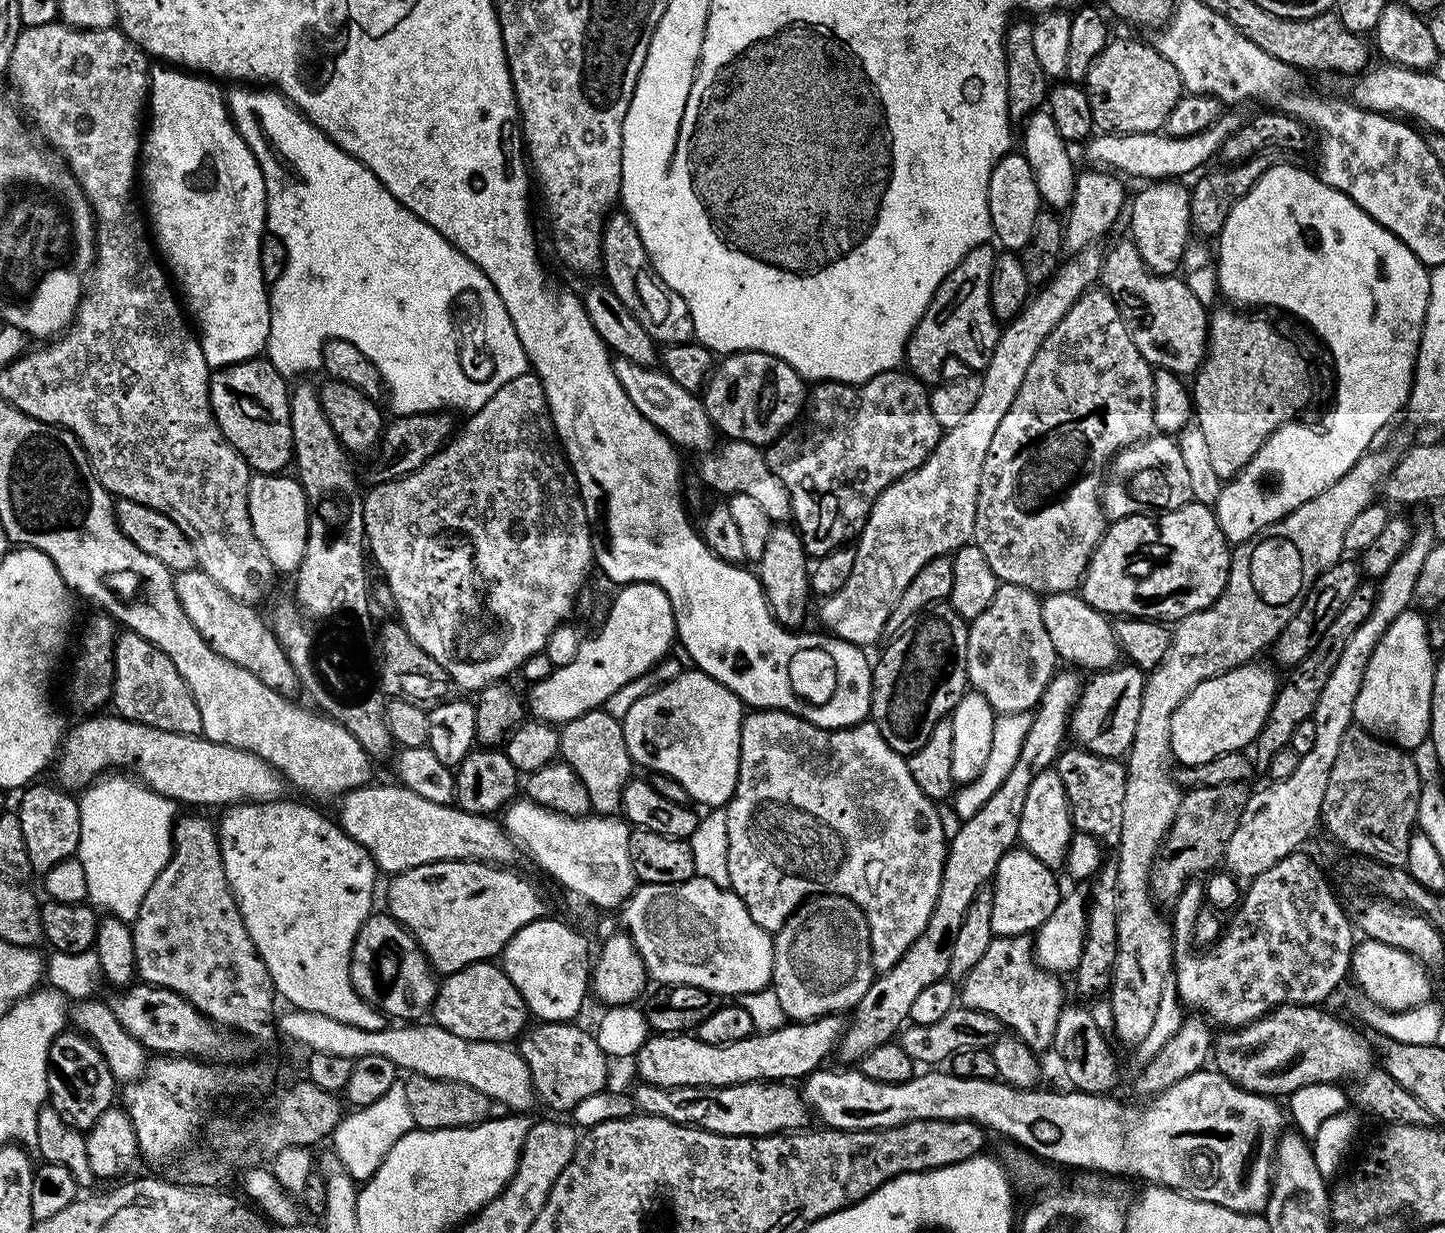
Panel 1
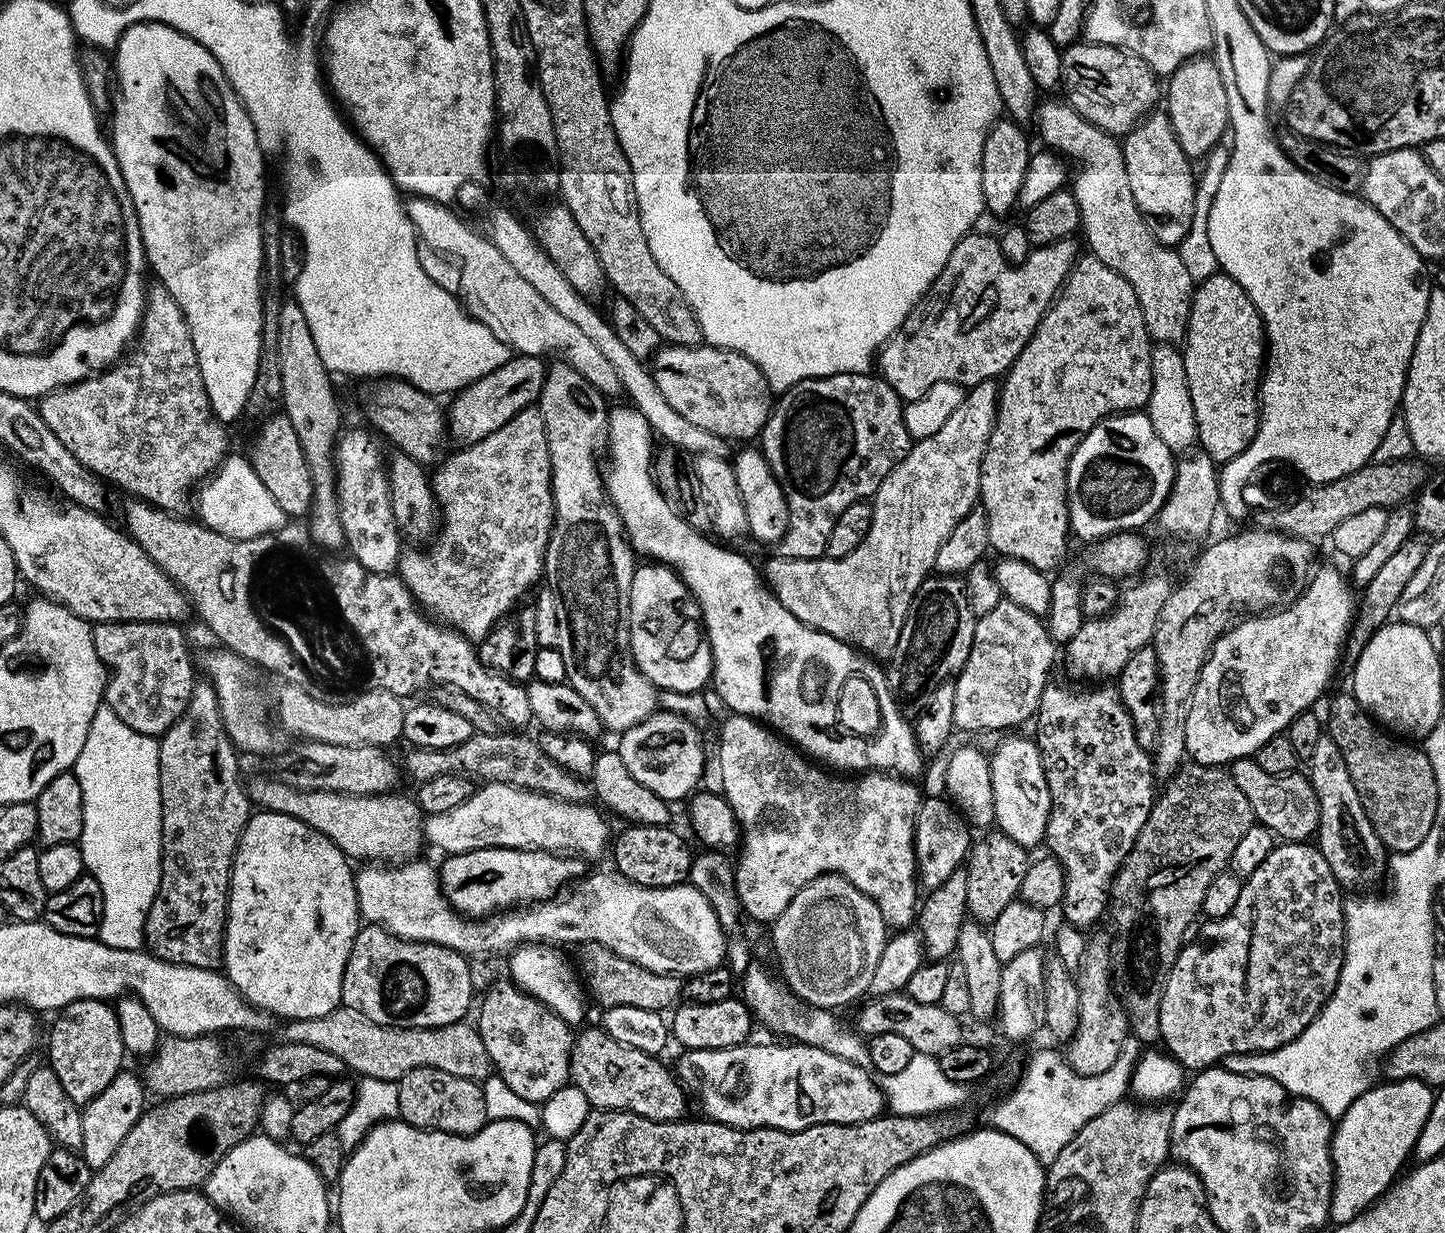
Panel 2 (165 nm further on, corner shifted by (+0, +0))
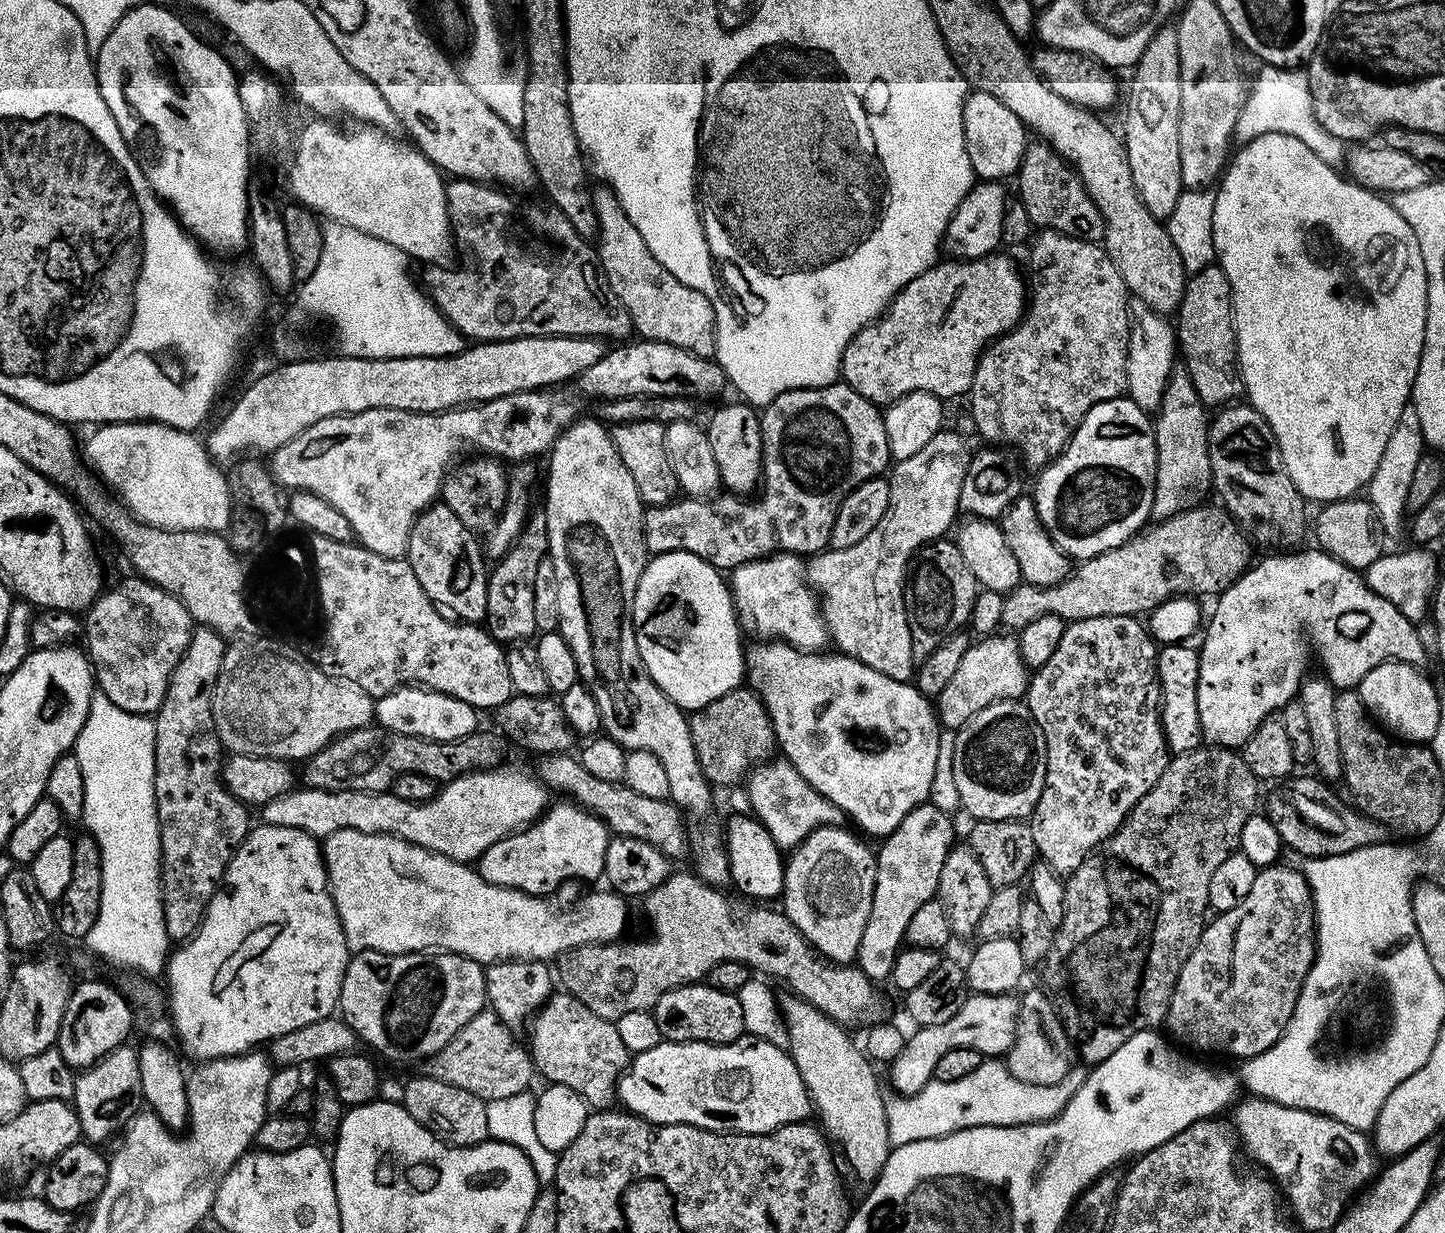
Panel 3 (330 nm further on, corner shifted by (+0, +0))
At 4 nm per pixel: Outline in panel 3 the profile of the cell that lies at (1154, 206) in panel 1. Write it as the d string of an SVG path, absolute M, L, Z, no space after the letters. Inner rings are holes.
M1165 26L1157 30L1154 38L1150 38L1144 53L1140 55L1140 60L1134 66L1133 72L1136 73L1132 76L1132 89L1128 92L1128 113L1124 116L1124 132L1122 131L1124 149L1130 162L1130 174L1134 174L1134 186L1138 190L1146 210L1150 210L1150 214L1154 214L1156 220L1164 222L1167 221L1170 214L1174 214L1174 206L1178 206L1178 198L1181 192L1185 191L1185 186L1182 182L1182 158L1178 154L1178 122L1180 121L1180 111L1182 110L1182 74L1180 73L1180 58L1178 56L1178 34L1175 27Z

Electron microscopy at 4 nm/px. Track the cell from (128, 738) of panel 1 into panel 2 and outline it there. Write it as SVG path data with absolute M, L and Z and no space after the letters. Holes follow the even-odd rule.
M275 778L267 779L247 785L248 798L253 805L270 812L290 814L306 822L306 826L317 828L353 861L403 862L419 857L420 847L425 847L425 817L411 795L351 796L345 792L307 792L301 788L292 788Z

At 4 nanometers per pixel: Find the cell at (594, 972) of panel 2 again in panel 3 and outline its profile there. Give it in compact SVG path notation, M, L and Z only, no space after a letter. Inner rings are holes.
M680 870L673 871L672 875L668 877L666 882L662 882L662 886L658 886L647 896L643 897L642 904L644 904L644 912L648 915L648 920L652 923L652 933L649 934L648 940L628 940L629 938L621 938L615 942L606 944L583 944L577 948L570 948L567 952L559 957L560 972L558 968L558 980L562 983L563 991L568 992L574 998L578 998L590 1010L594 1010L594 1014L598 1014L598 1018L606 1018L607 1020L615 1022L618 1018L622 1018L622 1014L634 1014L635 1012L652 1012L656 1007L658 998L662 998L662 994L666 994L670 990L682 987L683 984L695 984L703 981L707 977L708 971L714 967L718 962L726 962L727 960L740 960L742 963L748 965L749 969L758 971L765 977L771 978L773 976L776 980L781 980L784 984L789 984L795 995L804 999L807 1003L812 1003L822 1014L828 1016L832 1020L843 1026L851 1026L850 1024L864 1024L863 1026L871 1026L877 1023L880 1012L880 992L879 987L874 986L873 980L868 977L859 966L841 966L834 964L824 956L821 956L815 948L808 945L802 938L802 934L795 928L793 924L788 921L788 917L784 915L783 911L776 910L771 912L771 907L768 906L752 906L749 912L744 912L739 916L736 913L736 908L723 895L725 894L721 889L713 888L711 884L700 879L699 876L693 874L691 871L680 872Z

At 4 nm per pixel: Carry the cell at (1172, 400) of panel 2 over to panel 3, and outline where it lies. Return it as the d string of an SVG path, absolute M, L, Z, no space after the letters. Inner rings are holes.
M1133 299L1130 304L1128 322L1128 357L1126 358L1126 378L1128 379L1127 395L1139 408L1152 414L1162 402L1169 378L1172 377L1174 365L1178 360L1178 341L1176 330L1168 324L1161 313L1150 310L1141 300Z

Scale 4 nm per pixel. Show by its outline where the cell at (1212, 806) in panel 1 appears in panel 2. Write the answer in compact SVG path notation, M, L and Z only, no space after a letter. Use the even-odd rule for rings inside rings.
M1185 762L1176 769L1174 775L1167 777L1165 784L1168 785L1165 786L1164 793L1161 796L1159 793L1155 797L1150 814L1146 818L1146 822L1130 850L1130 854L1122 862L1122 866L1117 870L1114 879L1112 879L1112 891L1110 893L1110 920L1112 916L1112 924L1116 927L1116 941L1111 941L1110 944L1110 979L1114 985L1116 995L1120 997L1120 1003L1124 1005L1124 1011L1128 1013L1128 1026L1131 1035L1136 1036L1140 1040L1141 1045L1144 1046L1155 1045L1152 1043L1157 1043L1160 1040L1160 1003L1162 1002L1162 994L1166 986L1166 978L1178 958L1180 949L1186 943L1184 935L1187 934L1188 927L1192 924L1192 919L1195 916L1199 917L1201 915L1200 907L1202 906L1202 897L1206 894L1206 886L1210 886L1210 881L1219 872L1225 871L1228 868L1230 858L1234 854L1234 846L1238 846L1242 834L1246 834L1246 830L1250 830L1254 823L1250 802L1246 802L1242 790L1238 790L1231 771L1227 767L1218 764Z

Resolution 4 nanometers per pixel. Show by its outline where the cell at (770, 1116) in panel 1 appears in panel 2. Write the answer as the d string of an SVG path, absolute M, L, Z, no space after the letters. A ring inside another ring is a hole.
M603 1027L575 1033L568 1075L593 1109L633 1112L651 1120L685 1119L689 1097L673 1069L671 1072L653 1053L634 1050L634 1046L610 1038Z

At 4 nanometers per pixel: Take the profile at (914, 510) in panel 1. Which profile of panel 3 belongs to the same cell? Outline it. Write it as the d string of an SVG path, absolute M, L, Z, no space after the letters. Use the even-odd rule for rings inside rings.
M948 431L934 434L911 458L895 461L892 476L887 477L890 506L886 506L882 522L858 546L825 550L806 564L806 579L822 601L831 641L843 655L853 656L878 670L878 674L886 674L886 678L908 682L914 676L912 639L904 605L910 561L924 545L941 539L947 533L944 531L957 523L960 512L962 482L973 453L968 452L967 442L958 433Z

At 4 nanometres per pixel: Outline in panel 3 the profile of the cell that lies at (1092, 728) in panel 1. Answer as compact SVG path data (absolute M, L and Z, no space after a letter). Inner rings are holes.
M1187 643L1165 644L1159 649L1156 658L1156 679L1160 682L1160 725L1164 727L1164 736L1168 739L1169 753L1193 752L1201 747L1200 719L1198 718L1198 670L1200 653L1195 647L1187 648Z

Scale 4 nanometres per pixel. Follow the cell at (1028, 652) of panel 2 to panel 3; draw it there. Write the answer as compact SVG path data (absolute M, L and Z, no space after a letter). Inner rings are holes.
M989 634L969 646L966 658L962 658L958 666L958 674L954 674L940 692L938 720L945 729L959 730L983 707L997 704L1000 700L1015 700L1027 693L1030 669L1020 653L1020 641L1012 634L1000 635Z

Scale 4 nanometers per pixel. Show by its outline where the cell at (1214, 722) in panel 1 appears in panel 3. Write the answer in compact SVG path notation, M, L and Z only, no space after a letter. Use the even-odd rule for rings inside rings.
M1313 550L1313 552L1297 551L1295 554L1268 554L1265 560L1257 559L1247 571L1237 578L1234 583L1224 592L1219 594L1215 601L1216 609L1212 612L1212 621L1208 624L1208 633L1204 636L1204 645L1199 645L1200 669L1198 670L1198 718L1200 719L1200 735L1209 745L1218 748L1231 748L1233 750L1243 749L1244 743L1262 726L1262 722L1269 719L1273 714L1279 713L1291 701L1297 699L1300 685L1306 679L1304 667L1308 664L1308 648L1304 645L1304 628L1308 631L1310 639L1316 643L1316 656L1320 659L1323 675L1336 687L1337 690L1352 690L1374 670L1374 666L1383 664L1385 660L1400 660L1404 664L1423 665L1424 660L1424 640L1416 633L1417 625L1413 621L1407 620L1386 598L1376 595L1374 589L1368 587L1367 579L1357 569L1346 566L1338 562L1328 552Z

